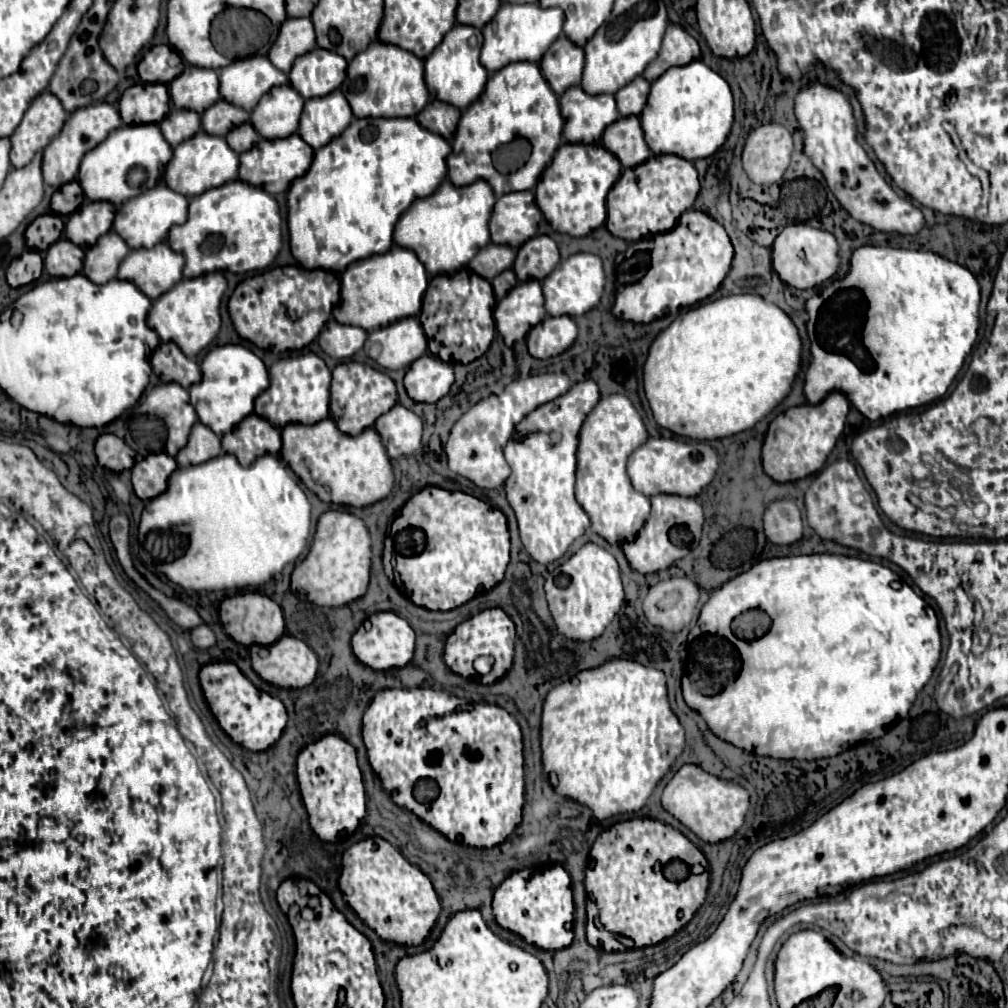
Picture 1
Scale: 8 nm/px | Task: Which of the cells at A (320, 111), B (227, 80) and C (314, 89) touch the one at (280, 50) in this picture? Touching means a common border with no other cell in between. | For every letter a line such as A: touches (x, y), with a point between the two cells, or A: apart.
A: apart
B: touches (275, 65)
C: touches (300, 56)

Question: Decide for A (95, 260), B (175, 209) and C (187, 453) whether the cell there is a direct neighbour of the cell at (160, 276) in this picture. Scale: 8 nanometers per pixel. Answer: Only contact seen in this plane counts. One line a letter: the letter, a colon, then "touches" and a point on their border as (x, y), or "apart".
A: touches (120, 263)
B: touches (147, 248)
C: apart

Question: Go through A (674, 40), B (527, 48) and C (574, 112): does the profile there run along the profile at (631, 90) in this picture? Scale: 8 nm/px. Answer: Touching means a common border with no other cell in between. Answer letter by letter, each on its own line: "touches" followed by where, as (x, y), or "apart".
A: touches (646, 79)
B: apart
C: touches (616, 104)

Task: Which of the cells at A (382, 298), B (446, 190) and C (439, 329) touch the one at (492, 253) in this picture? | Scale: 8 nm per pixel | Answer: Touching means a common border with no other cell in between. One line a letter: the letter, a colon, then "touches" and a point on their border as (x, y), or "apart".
A: apart
B: touches (477, 252)
C: touches (478, 274)

